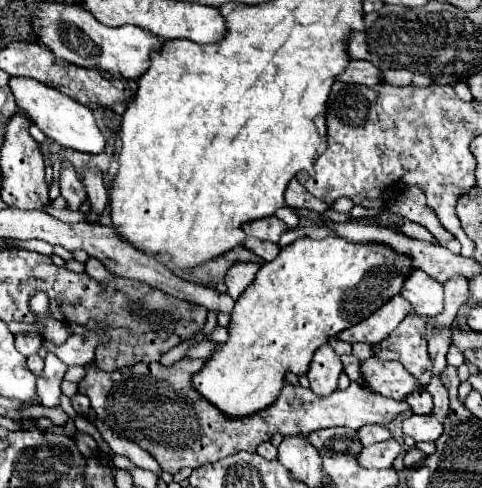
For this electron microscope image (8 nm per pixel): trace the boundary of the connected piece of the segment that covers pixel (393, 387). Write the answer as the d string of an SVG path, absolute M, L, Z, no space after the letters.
M372 356L364 360L360 368L364 386L392 400L404 400L410 390L422 388L418 382L414 382L414 378L410 378L410 374L406 374L400 362L382 362Z

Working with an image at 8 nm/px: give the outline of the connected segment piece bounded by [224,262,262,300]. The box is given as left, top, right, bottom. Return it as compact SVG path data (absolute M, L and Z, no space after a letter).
M238 262L238 264L230 266L224 280L226 280L226 286L228 286L228 294L234 300L254 282L254 276L256 276L260 266L262 266L260 262Z

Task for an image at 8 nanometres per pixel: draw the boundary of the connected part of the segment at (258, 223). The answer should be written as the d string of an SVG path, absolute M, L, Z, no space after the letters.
M266 216L266 218L260 218L260 220L254 220L254 222L248 222L242 226L242 230L248 234L248 236L254 236L262 242L272 242L276 244L280 234L286 232L286 224L282 220L278 220L276 216Z

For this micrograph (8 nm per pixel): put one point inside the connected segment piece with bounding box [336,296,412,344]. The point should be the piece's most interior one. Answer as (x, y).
(377, 326)

